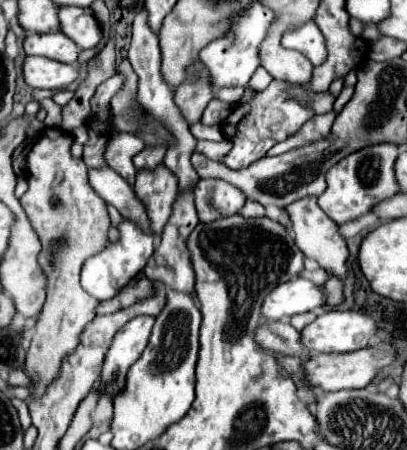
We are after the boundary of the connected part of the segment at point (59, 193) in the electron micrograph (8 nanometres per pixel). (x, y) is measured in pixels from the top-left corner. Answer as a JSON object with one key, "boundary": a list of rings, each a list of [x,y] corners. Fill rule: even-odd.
{"boundary":[[[45,129],[43,137],[31,147],[31,151],[27,155],[29,191],[21,197],[21,205],[27,211],[27,217],[43,245],[43,249],[39,253],[39,265],[43,267],[43,273],[49,279],[47,301],[45,301],[39,321],[35,325],[35,335],[31,339],[31,347],[27,351],[27,363],[25,363],[27,373],[31,373],[31,371],[37,373],[35,387],[33,387],[37,391],[37,395],[33,395],[33,397],[41,397],[45,393],[45,389],[49,387],[49,383],[53,383],[53,379],[57,377],[57,373],[61,369],[61,359],[65,355],[69,355],[71,351],[75,351],[75,347],[79,345],[79,335],[81,335],[83,327],[95,317],[95,307],[99,305],[99,301],[95,297],[91,297],[81,287],[79,273],[81,273],[81,265],[89,257],[93,257],[93,253],[99,253],[101,249],[105,249],[105,245],[109,243],[107,231],[111,227],[111,221],[109,221],[109,213],[107,213],[107,203],[101,201],[101,197],[97,197],[97,193],[93,193],[93,187],[89,185],[89,179],[87,179],[87,165],[81,159],[71,157],[71,153],[69,153],[71,145],[73,145],[73,137],[69,133],[65,133],[63,129]]]}

